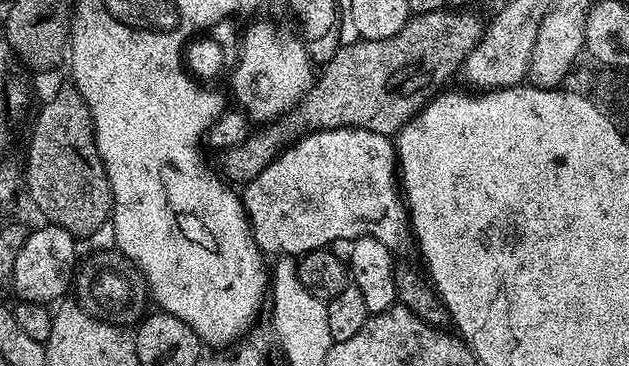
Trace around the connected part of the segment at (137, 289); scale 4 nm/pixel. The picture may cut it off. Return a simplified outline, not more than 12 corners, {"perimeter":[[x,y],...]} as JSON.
{"perimeter":[[117,251],[81,262],[76,303],[112,325],[147,316],[142,272]]}

